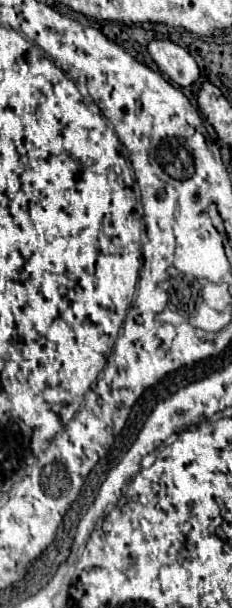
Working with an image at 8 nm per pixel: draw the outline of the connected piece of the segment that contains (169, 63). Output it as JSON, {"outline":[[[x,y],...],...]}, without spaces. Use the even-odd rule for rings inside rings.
{"outline":[[[153,40],[149,44],[149,54],[159,70],[171,78],[175,84],[187,88],[199,78],[199,66],[195,58],[181,46],[169,40]]]}

